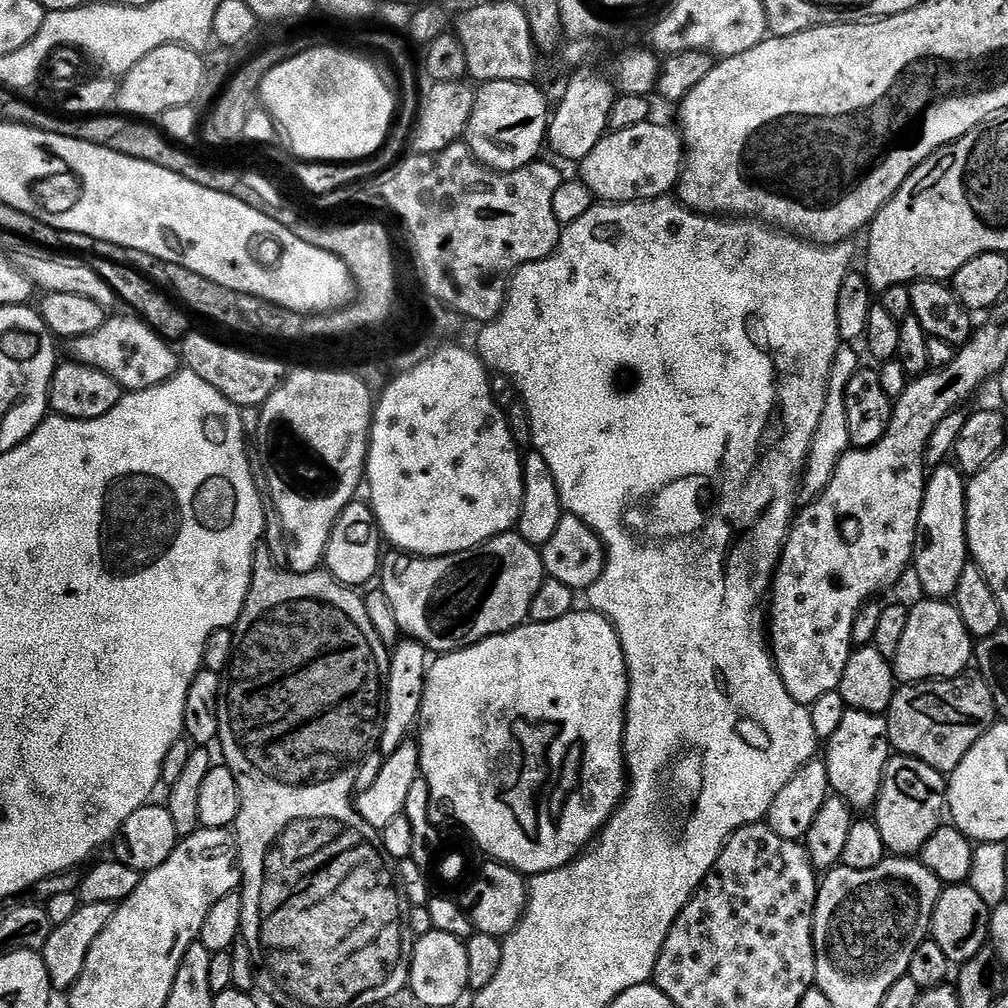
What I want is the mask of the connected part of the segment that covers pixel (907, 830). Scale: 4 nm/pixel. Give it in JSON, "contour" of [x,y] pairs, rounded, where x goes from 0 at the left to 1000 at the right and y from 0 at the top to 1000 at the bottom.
{"contour":[[[878,761],[867,797],[869,828],[881,845],[883,843],[894,851],[904,850],[928,830],[929,820],[933,817],[933,806],[935,810],[938,802],[938,791],[934,787],[932,790],[911,767],[901,762]]]}

